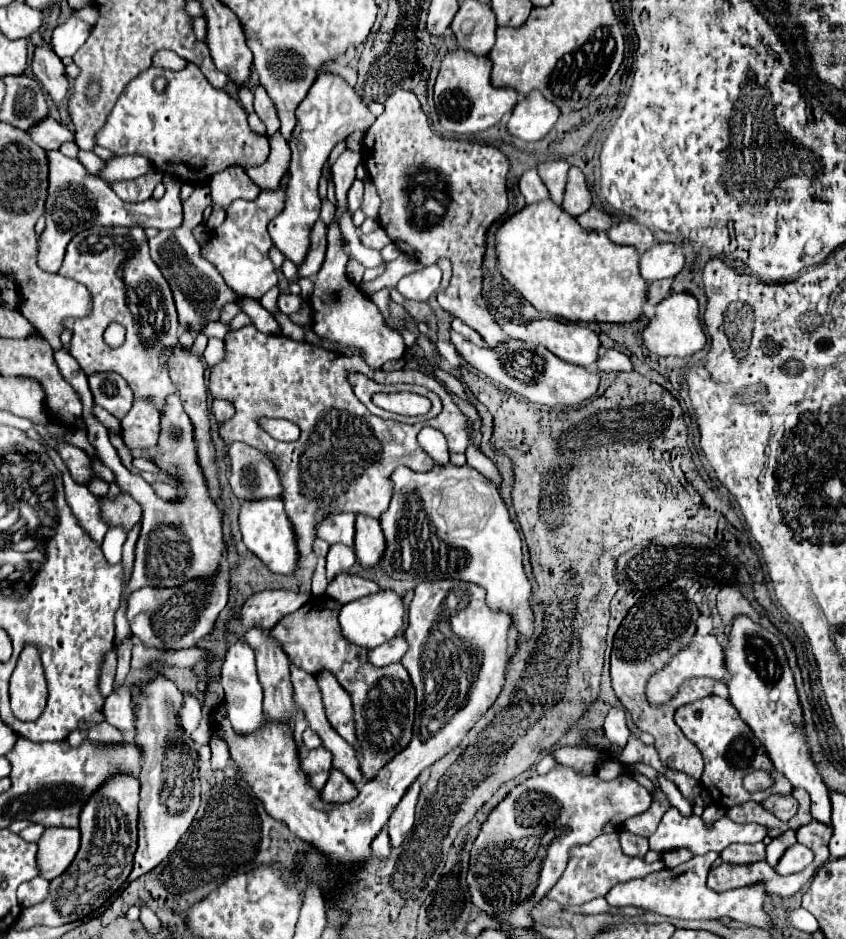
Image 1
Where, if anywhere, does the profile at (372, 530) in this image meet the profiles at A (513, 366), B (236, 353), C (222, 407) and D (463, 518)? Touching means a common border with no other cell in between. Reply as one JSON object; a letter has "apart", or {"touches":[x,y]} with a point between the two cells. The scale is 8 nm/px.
{"A":"apart","B":{"touches":[367,515]},"C":"apart","D":{"touches":[383,541]}}

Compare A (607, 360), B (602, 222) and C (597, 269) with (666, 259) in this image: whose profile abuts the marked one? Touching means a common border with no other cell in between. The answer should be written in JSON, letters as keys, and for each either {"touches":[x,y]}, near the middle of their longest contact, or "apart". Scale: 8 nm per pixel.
{"A":"apart","B":"apart","C":{"touches":[639,271]}}

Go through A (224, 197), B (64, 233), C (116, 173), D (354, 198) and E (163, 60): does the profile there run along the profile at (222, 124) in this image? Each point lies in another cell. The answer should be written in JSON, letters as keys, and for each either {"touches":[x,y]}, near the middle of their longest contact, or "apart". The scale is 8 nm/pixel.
{"A":{"touches":[225,168]},"B":{"touches":[175,176]},"C":{"touches":[136,154]},"D":"apart","E":{"touches":[169,68]}}

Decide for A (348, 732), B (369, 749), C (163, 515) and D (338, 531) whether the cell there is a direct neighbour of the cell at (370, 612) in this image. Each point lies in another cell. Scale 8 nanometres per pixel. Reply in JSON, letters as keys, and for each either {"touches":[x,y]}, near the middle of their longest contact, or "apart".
{"A":"apart","B":{"touches":[344,635]},"C":"apart","D":"apart"}

